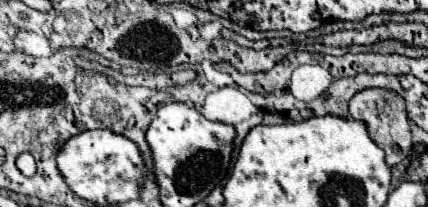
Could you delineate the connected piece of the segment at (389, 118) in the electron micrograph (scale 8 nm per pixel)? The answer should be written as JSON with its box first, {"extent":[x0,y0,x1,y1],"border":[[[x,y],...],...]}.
{"extent":[349,89,411,167],"border":[[[365,89],[359,91],[351,103],[349,103],[349,113],[355,121],[367,123],[367,133],[371,135],[371,141],[383,147],[385,159],[389,167],[399,165],[411,151],[411,131],[409,131],[409,117],[405,111],[405,101],[393,91],[387,89]]]}

